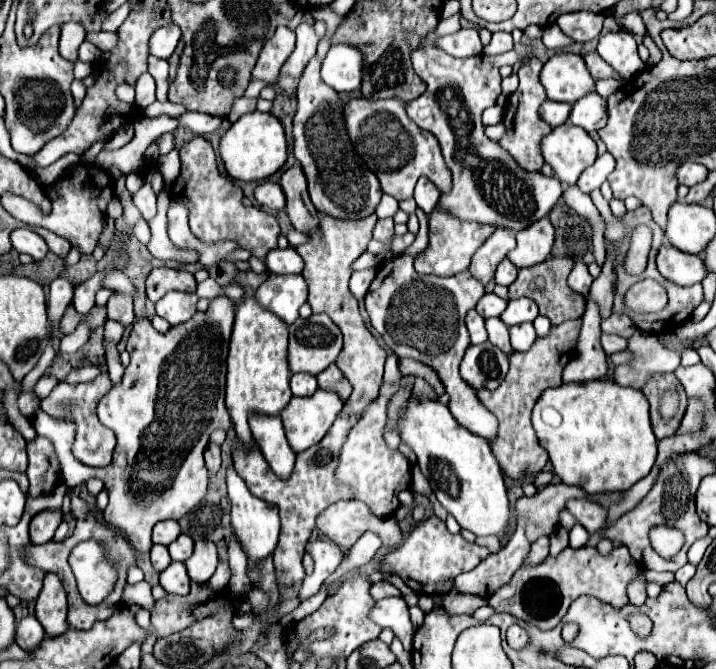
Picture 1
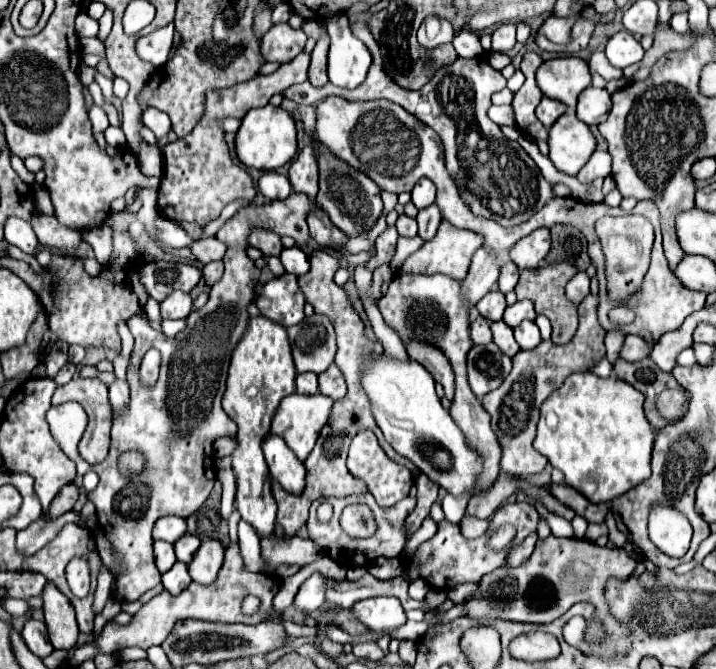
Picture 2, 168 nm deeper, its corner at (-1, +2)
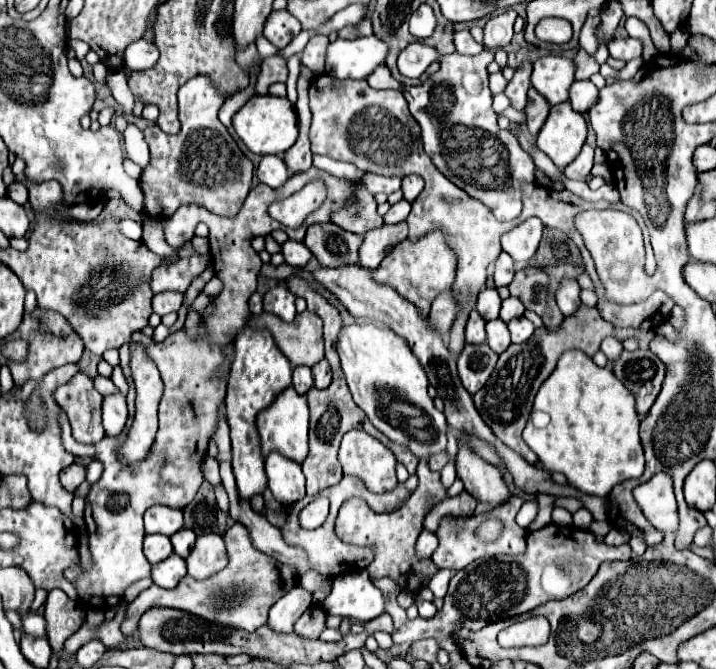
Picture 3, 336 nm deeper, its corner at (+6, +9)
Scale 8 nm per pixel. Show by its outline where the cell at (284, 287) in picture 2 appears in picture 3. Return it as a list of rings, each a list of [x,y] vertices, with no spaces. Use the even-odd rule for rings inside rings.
[[[279,281],[263,295],[263,311],[281,317],[283,321],[293,321],[295,317],[295,295],[287,289],[285,281]]]

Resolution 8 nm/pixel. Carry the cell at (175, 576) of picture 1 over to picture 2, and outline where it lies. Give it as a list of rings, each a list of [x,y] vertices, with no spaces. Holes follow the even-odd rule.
[[[176,562],[168,572],[162,574],[162,584],[170,594],[180,594],[184,588],[188,588],[190,582],[192,578],[188,574],[188,566],[182,562]]]

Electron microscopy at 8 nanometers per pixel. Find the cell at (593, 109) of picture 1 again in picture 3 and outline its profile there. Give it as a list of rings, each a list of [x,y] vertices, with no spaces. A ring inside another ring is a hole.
[[[575,81],[569,91],[569,101],[575,111],[587,113],[599,99],[599,89],[591,81]]]

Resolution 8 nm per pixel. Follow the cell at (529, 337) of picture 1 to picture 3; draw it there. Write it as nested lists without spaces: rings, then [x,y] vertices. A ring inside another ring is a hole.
[[[517,317],[517,319],[509,321],[509,331],[511,331],[513,343],[525,343],[533,335],[535,327],[527,317]]]

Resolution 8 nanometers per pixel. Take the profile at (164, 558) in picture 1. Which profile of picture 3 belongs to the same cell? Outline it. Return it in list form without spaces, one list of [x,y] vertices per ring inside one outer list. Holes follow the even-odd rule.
[[[145,535],[143,551],[145,551],[145,557],[149,559],[149,563],[155,565],[173,553],[173,545],[167,535]]]

